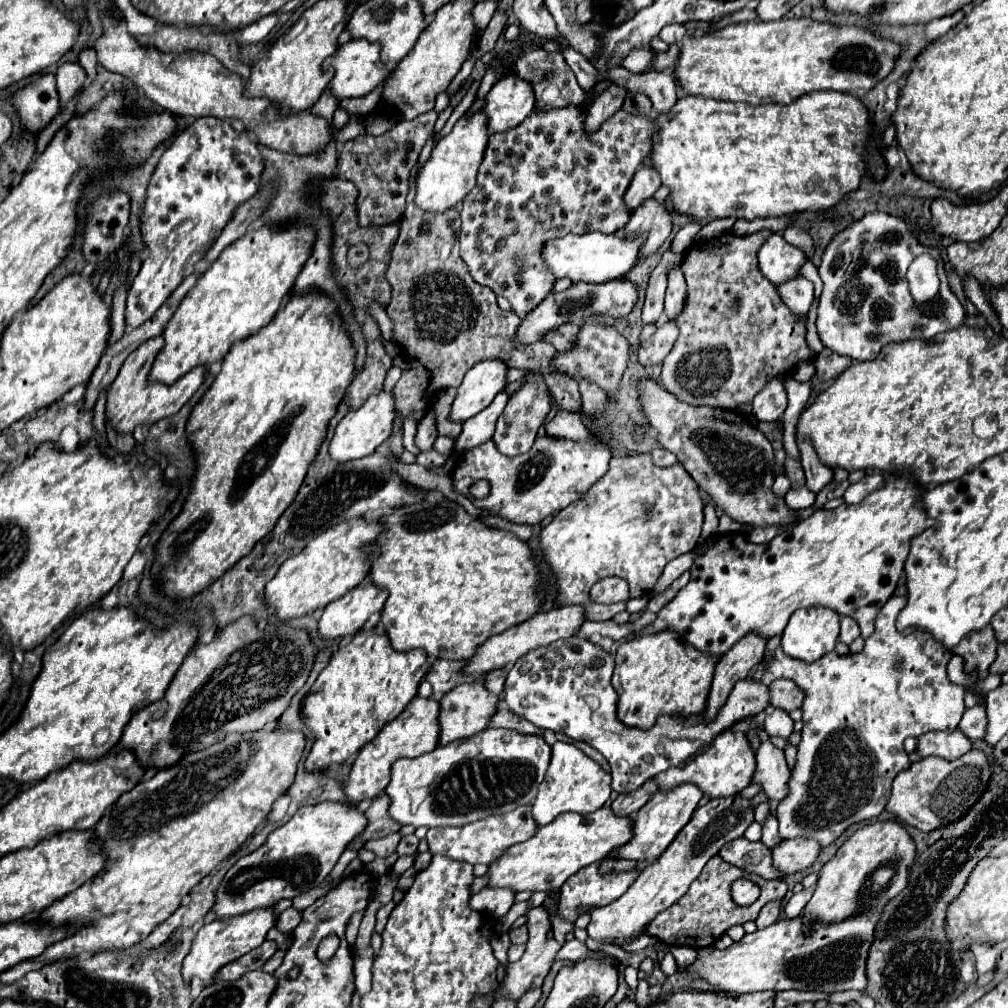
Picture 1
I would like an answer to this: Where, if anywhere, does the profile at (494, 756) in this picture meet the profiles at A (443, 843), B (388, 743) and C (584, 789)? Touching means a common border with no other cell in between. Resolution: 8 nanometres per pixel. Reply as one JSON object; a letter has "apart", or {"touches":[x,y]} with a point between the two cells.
{"A":{"touches":[480,819]},"B":{"touches":[406,757]},"C":{"touches":[544,775]}}

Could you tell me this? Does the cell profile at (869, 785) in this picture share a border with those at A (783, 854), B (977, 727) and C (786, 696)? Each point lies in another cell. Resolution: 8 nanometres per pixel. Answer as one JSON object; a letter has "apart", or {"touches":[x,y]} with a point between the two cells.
{"A":{"touches":[805,837]},"B":{"touches":[960,718]},"C":{"touches":[796,685]}}

